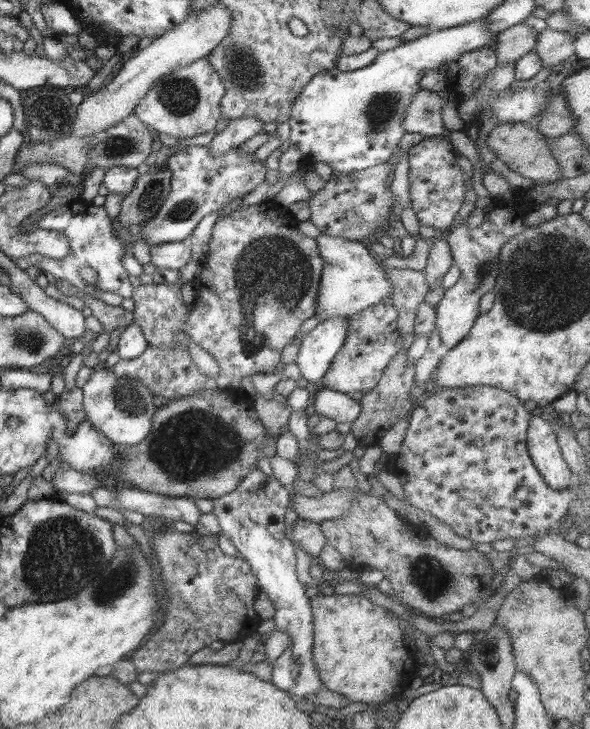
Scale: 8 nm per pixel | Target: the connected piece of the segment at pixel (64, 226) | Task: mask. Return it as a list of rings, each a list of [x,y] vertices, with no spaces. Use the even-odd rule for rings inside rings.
[[[78,199],[74,202],[67,203],[57,207],[55,210],[43,214],[34,226],[25,226],[24,233],[28,234],[33,230],[49,230],[61,232],[67,238],[69,244],[69,253],[60,260],[47,260],[47,258],[28,258],[27,263],[40,270],[40,273],[49,273],[55,280],[67,280],[69,284],[76,286],[79,292],[83,292],[89,296],[95,296],[97,290],[105,292],[114,292],[121,298],[129,298],[134,289],[129,280],[130,276],[121,266],[121,259],[128,251],[119,240],[111,234],[111,219],[108,219],[107,213],[102,206],[95,207]],[[79,269],[91,269],[97,275],[94,283],[88,285],[83,279],[79,278],[77,271]]]

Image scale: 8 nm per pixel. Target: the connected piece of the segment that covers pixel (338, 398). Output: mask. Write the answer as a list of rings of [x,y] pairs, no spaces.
[[[323,387],[315,394],[313,408],[317,414],[331,418],[336,423],[350,423],[357,418],[360,404],[353,401],[351,396]]]

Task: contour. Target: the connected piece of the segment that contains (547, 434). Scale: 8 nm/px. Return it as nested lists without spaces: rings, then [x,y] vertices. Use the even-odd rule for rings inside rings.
[[[537,412],[526,428],[526,447],[537,473],[548,487],[558,491],[572,485],[569,467],[558,449],[555,426]]]

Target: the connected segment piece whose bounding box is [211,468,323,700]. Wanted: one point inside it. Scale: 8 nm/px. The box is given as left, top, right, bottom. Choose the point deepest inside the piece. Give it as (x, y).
(251, 517)

